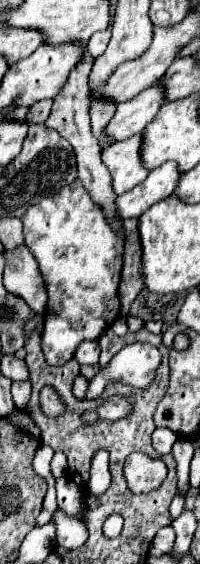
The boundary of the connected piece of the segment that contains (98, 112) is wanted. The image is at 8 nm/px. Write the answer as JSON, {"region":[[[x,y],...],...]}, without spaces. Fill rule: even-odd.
{"region":[[[101,98],[94,99],[89,108],[92,132],[96,139],[100,141],[102,149],[106,149],[106,147],[110,147],[114,143],[112,139],[108,139],[108,135],[104,131],[104,127],[112,119],[112,115],[116,113],[116,103],[111,102]]]}

